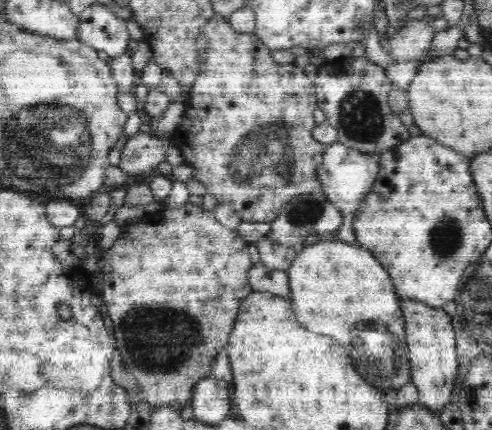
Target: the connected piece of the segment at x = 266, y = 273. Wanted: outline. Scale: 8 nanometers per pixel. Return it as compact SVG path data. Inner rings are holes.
M260 261L249 269L248 280L252 291L290 297L289 278L286 271L271 269Z

